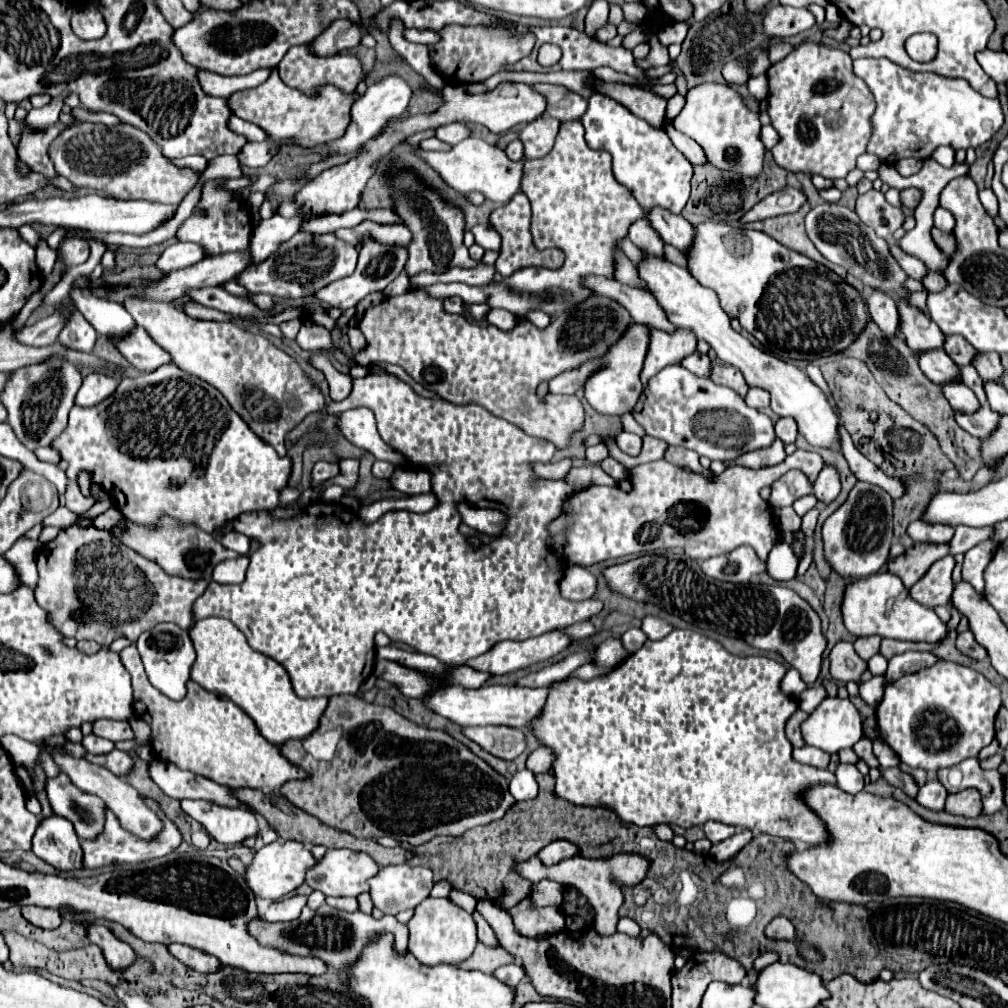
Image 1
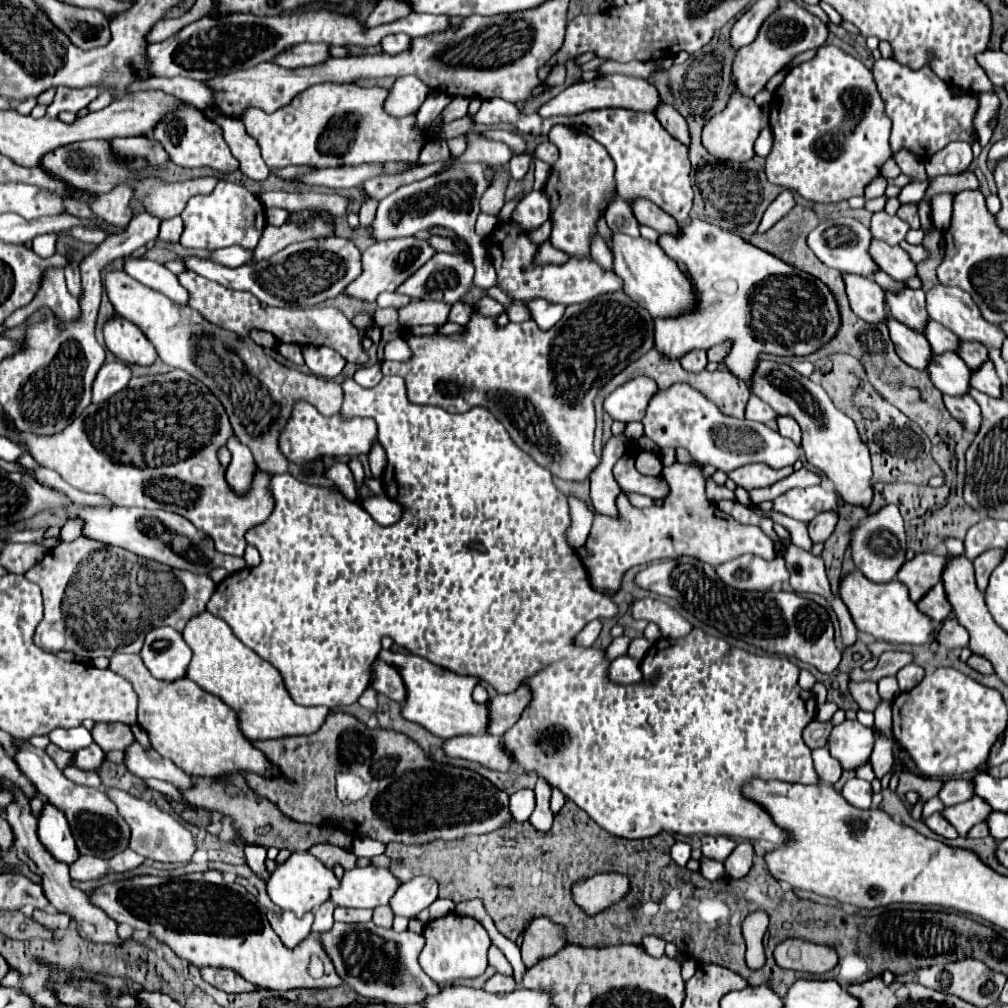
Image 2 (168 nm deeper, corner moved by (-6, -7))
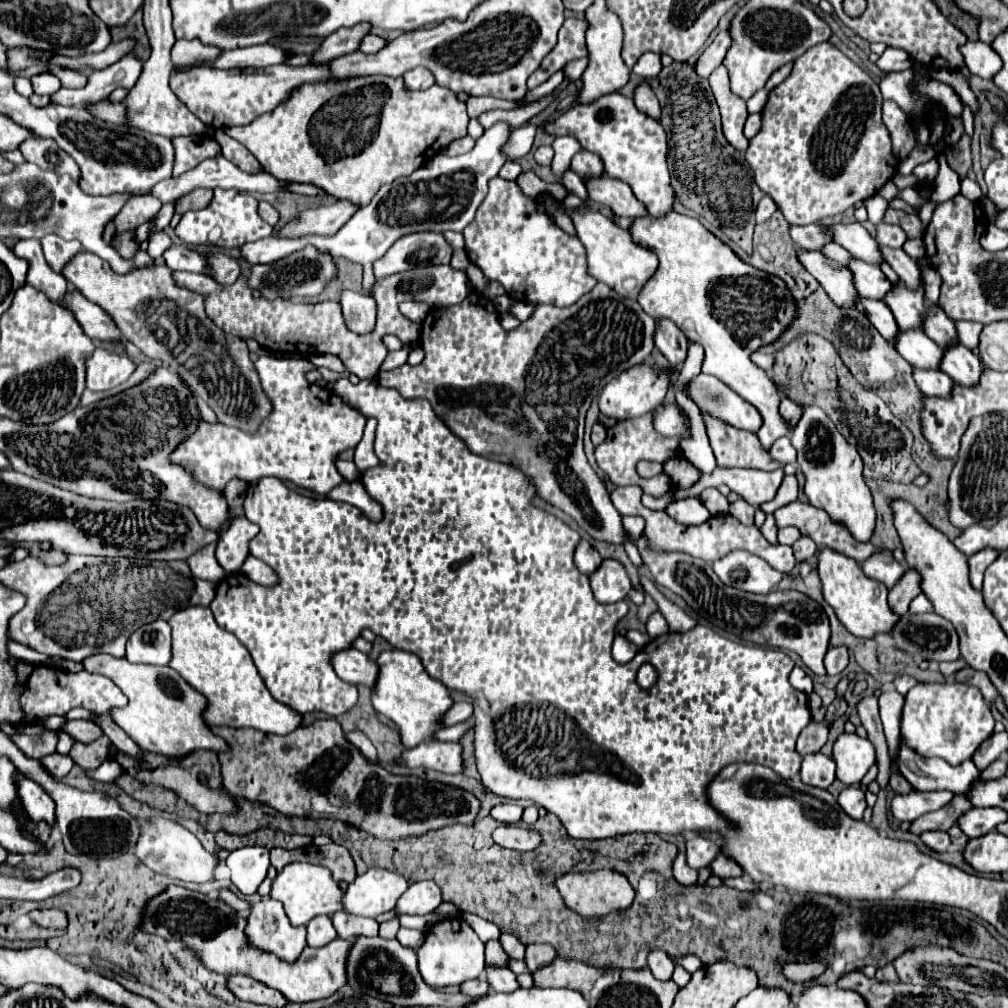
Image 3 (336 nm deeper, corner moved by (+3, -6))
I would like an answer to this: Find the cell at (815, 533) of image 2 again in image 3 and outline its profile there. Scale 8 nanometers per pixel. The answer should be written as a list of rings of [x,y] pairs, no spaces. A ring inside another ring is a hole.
[[[801,536],[801,538],[793,544],[793,552],[795,552],[795,560],[797,560],[797,562],[803,562],[803,560],[809,560],[809,558],[817,552],[817,544],[813,544],[811,538]]]

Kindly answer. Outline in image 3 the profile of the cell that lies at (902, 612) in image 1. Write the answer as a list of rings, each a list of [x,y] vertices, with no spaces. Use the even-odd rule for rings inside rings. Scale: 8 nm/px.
[[[821,548],[817,572],[823,586],[825,602],[835,610],[839,622],[851,634],[861,638],[873,638],[873,634],[881,630],[889,632],[893,628],[893,622],[897,622],[899,616],[893,614],[887,606],[887,588],[881,582],[867,578],[861,570],[861,564],[857,564],[853,558],[843,556],[831,548]]]

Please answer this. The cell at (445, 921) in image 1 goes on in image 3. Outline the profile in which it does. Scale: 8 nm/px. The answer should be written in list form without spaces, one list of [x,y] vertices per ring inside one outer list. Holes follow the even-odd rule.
[[[447,918],[435,924],[427,936],[423,946],[417,950],[419,958],[419,972],[423,980],[431,988],[445,988],[451,984],[463,984],[467,980],[479,978],[485,970],[485,944],[473,932],[473,928],[461,918]]]

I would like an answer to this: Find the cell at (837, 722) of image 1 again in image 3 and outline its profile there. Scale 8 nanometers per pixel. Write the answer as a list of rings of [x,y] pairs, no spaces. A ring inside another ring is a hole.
[[[841,734],[833,746],[833,758],[837,762],[837,778],[845,786],[855,786],[875,764],[875,748],[867,738]]]

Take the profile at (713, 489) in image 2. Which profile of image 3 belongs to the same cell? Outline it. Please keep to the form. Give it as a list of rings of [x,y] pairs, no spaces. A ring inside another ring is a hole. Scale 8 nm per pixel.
[[[766,514],[766,520],[763,526],[760,528],[764,537],[773,545],[778,544],[777,532],[778,528],[775,523],[774,516],[772,514]]]

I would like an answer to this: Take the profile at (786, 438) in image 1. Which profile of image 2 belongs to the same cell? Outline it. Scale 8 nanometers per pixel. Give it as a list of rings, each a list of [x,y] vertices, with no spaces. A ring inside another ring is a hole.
[[[778,417],[778,429],[780,429],[780,433],[782,433],[784,437],[788,437],[788,439],[792,439],[796,445],[800,445],[802,433],[800,433],[800,427],[798,427],[798,423],[796,423],[794,419],[790,419],[790,417]]]

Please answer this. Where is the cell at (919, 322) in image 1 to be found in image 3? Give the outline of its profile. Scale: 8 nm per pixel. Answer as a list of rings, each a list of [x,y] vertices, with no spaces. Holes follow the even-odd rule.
[[[851,258],[847,268],[853,274],[853,284],[863,298],[877,298],[883,300],[885,290],[889,290],[891,282],[885,278],[881,268],[877,264],[863,262],[859,258]]]

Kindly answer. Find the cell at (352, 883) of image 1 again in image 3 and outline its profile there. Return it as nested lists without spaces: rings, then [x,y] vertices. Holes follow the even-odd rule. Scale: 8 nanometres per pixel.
[[[373,866],[349,884],[343,896],[343,906],[349,914],[377,918],[383,912],[395,910],[397,900],[407,888],[409,882],[401,874]]]

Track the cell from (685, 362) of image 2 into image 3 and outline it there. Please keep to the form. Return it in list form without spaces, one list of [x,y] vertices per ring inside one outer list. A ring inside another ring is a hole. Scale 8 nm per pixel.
[[[661,318],[661,322],[657,322],[653,342],[655,342],[655,348],[673,366],[681,366],[685,362],[689,340],[685,338],[685,334],[669,318]]]

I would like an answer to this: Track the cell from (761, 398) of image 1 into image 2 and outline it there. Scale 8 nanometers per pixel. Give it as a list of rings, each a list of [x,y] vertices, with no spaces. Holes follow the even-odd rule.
[[[752,395],[748,405],[746,405],[746,419],[758,421],[758,423],[768,423],[770,419],[776,419],[776,415],[768,403],[762,403],[762,399]]]

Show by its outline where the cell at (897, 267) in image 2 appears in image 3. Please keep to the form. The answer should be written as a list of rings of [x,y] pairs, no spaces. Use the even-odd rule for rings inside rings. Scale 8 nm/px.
[[[851,222],[851,224],[829,224],[829,234],[833,238],[833,242],[841,244],[851,256],[867,260],[867,262],[883,262],[881,252],[879,252],[879,244],[875,242],[875,238],[869,236],[869,232],[859,224],[859,222]]]

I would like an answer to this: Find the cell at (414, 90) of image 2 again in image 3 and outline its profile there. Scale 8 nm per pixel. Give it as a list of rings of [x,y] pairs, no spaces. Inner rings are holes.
[[[415,68],[415,70],[409,70],[405,76],[405,86],[409,90],[421,90],[421,88],[431,88],[435,84],[435,76],[427,70],[427,68]]]

